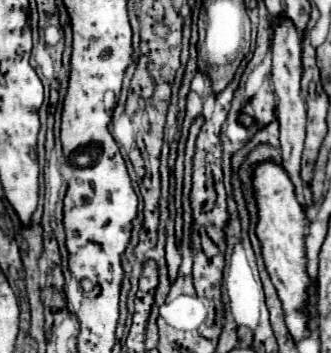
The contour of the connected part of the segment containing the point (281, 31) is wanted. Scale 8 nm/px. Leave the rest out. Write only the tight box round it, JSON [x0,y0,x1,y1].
[272,17,306,205]

